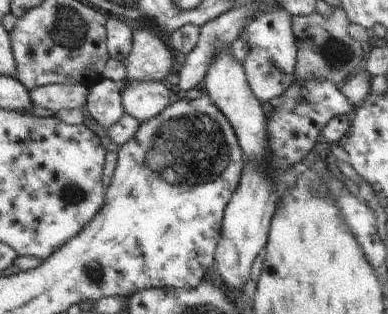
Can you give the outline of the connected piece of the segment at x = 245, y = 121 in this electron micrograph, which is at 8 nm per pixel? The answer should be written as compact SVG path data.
M222 44L220 48L216 48L212 52L212 56L208 56L208 64L206 64L206 70L202 76L202 86L206 90L206 96L218 108L218 112L228 120L228 124L238 140L238 148L242 150L244 164L252 166L256 172L260 172L266 178L266 182L272 190L272 196L274 196L274 206L282 204L284 196L296 186L296 178L300 178L304 174L304 170L308 170L308 168L302 164L282 162L278 158L278 154L274 156L272 142L268 142L268 118L264 116L260 102L256 102L256 98L248 90L242 62L236 58L230 44Z

